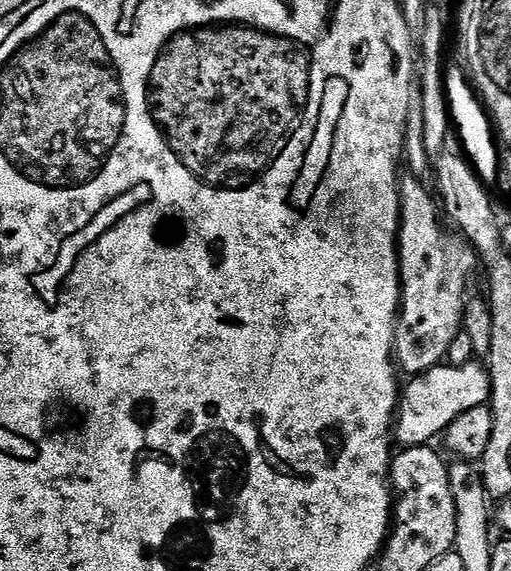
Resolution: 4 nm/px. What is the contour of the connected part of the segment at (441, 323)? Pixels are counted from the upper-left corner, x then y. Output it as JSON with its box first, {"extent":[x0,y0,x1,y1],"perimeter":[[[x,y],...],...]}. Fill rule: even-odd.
{"extent":[394,181,478,376],"perimeter":[[[405,181],[402,186],[402,193],[400,196],[400,232],[398,235],[398,253],[400,255],[400,280],[402,283],[402,301],[400,303],[400,312],[398,315],[398,321],[396,324],[396,340],[394,343],[394,358],[398,363],[399,369],[404,370],[408,373],[408,376],[417,376],[427,372],[428,369],[432,369],[435,366],[440,366],[441,363],[445,361],[442,356],[442,352],[448,352],[453,341],[456,339],[458,334],[462,331],[464,325],[464,318],[466,315],[466,301],[464,302],[464,297],[468,294],[468,281],[472,278],[472,273],[476,270],[476,262],[478,266],[478,255],[476,253],[475,246],[471,242],[465,240],[459,233],[447,230],[446,227],[440,223],[440,218],[442,219],[441,211],[438,209],[438,202],[435,198],[432,199],[428,195],[427,185],[423,181],[418,183],[416,186],[411,186],[408,181]]]}

